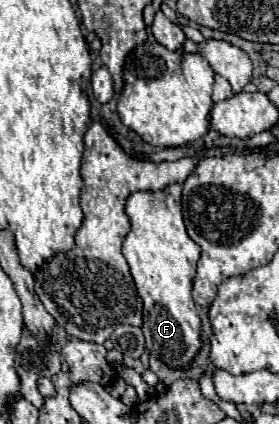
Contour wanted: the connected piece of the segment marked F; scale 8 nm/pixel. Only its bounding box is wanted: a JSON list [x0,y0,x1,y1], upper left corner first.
[122,185,202,369]

